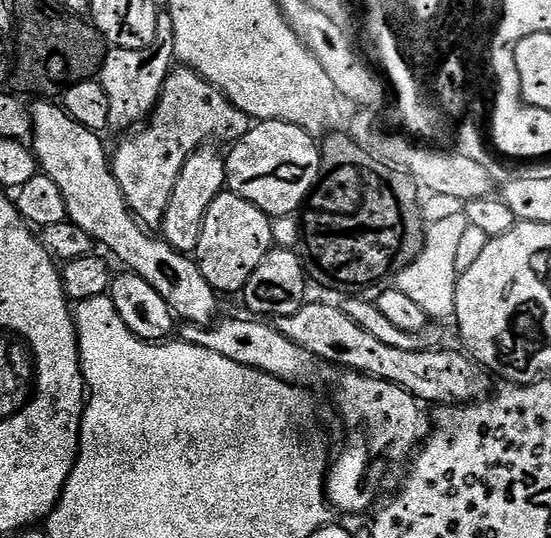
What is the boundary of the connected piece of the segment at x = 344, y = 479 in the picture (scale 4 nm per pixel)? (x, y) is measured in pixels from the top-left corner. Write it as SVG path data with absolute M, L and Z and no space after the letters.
M228 317L225 321L220 319L207 327L184 323L179 326L178 337L191 345L206 347L206 351L226 355L226 359L234 359L234 363L266 371L278 379L289 381L291 385L317 385L332 393L332 401L348 428L348 437L352 442L337 457L335 454L331 462L326 482L328 500L333 510L341 509L344 513L364 513L368 508L371 510L377 504L375 501L379 499L384 489L384 480L391 475L392 468L404 460L407 462L413 450L428 436L430 417L427 412L424 414L425 406L400 385L321 361L310 351L298 347L298 343L286 339L286 335L278 332L275 324L267 320L248 320L252 321Z

